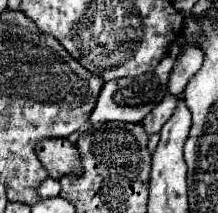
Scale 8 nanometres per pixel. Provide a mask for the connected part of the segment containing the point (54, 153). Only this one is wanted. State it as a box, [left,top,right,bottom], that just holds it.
[37,138,81,178]

